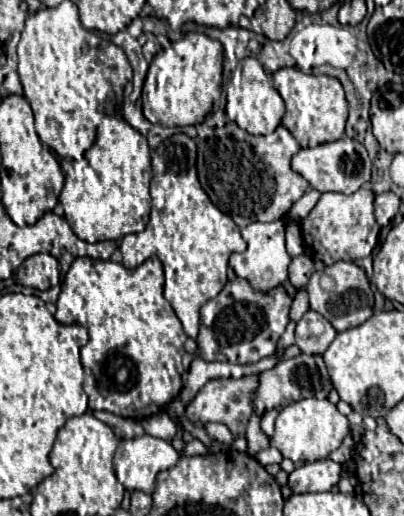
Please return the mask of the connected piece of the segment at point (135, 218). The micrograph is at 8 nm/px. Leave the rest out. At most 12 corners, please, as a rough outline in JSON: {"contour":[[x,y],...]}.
{"contour":[[104,116],[60,192],[86,242],[142,232],[146,138]]}

